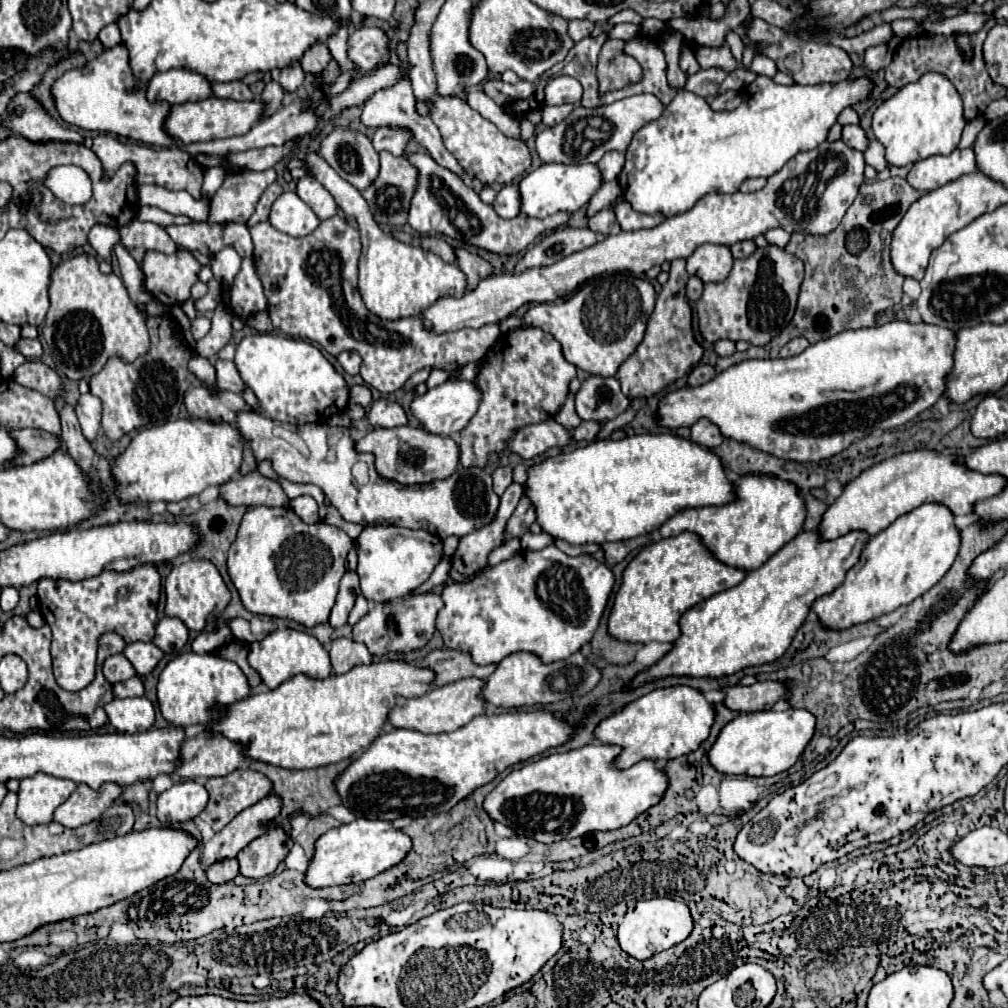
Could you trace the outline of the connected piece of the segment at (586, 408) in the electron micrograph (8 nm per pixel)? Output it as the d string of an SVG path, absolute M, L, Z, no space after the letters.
M590 376L576 394L576 412L582 420L604 422L628 408L630 400L622 394L616 378Z

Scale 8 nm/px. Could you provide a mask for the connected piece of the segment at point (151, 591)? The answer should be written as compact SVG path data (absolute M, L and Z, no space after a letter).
M150 564L120 574L102 572L82 582L42 578L38 582L38 608L52 628L52 664L58 686L76 692L92 682L98 638L106 632L120 634L126 644L138 640L150 642L158 620L158 598L160 574Z

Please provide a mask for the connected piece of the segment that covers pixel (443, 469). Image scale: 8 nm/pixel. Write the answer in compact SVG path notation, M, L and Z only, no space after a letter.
M396 426L396 428L374 428L364 438L356 442L356 450L374 454L376 472L382 478L408 484L428 484L434 480L448 478L458 466L458 446L450 436L436 436L412 426Z

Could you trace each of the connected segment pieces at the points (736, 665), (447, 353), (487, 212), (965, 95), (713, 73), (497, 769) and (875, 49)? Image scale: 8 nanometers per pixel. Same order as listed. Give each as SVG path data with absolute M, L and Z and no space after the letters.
M816 532L798 534L768 562L748 572L738 586L692 606L680 618L682 634L672 650L648 670L638 672L628 688L640 688L668 676L720 678L748 666L774 662L790 648L812 602L832 594L842 584L846 572L858 562L866 538L866 532L850 532L834 542L818 542Z
M340 216L324 220L312 234L300 238L276 230L270 222L252 226L250 234L254 242L256 272L264 286L268 314L274 328L288 336L318 342L332 356L338 356L344 350L358 352L364 360L360 376L368 386L382 394L400 390L414 372L426 366L456 368L482 360L502 336L498 324L486 324L480 330L464 328L438 336L426 332L420 318L380 320L370 310L366 312L356 284L360 234Z
M416 152L416 154L408 154L406 158L418 170L418 184L416 184L412 202L410 202L408 224L420 234L438 232L438 234L446 234L450 238L462 240L466 244L484 248L494 254L512 256L512 254L526 250L536 240L536 236L556 230L558 226L566 226L570 218L568 212L556 212L548 218L516 216L512 220L504 220L496 214L496 210L492 210L490 204L484 204L480 196L472 188L468 188L456 174L436 164L430 154Z
M991 19L986 22L984 28L980 32L971 35L973 56L970 60L966 60L964 54L960 54L960 48L956 46L956 36L908 36L900 42L900 46L894 52L892 64L886 68L886 82L894 88L902 88L908 82L918 82L922 78L922 74L928 72L940 72L944 74L954 88L958 90L962 102L964 102L964 118L966 120L974 120L978 116L984 114L984 110L988 108L990 102L1000 100L1006 96L1006 88L992 81L986 69L984 69L983 44L988 30L993 28L997 21Z
M722 68L700 70L700 72L696 72L696 74L692 74L692 76L686 78L684 90L694 92L694 94L698 94L698 96L710 100L710 98L716 94L718 86L724 82L726 76L728 76L728 72L722 70Z
M532 710L532 712L506 712L506 714L482 714L476 716L466 726L454 732L442 734L422 734L412 730L392 730L380 738L376 738L366 752L362 752L336 780L338 794L342 804L350 808L358 818L380 818L380 820L396 820L402 816L422 818L448 812L460 800L468 798L476 788L492 782L506 768L530 760L534 756L544 754L548 748L562 746L572 738L576 730L568 726L568 722L560 722L560 718L552 718L548 710Z
M880 44L880 46L872 46L866 50L866 56L864 56L864 66L872 72L878 72L880 68L886 68L890 62L890 56L888 56L888 46L886 44Z

